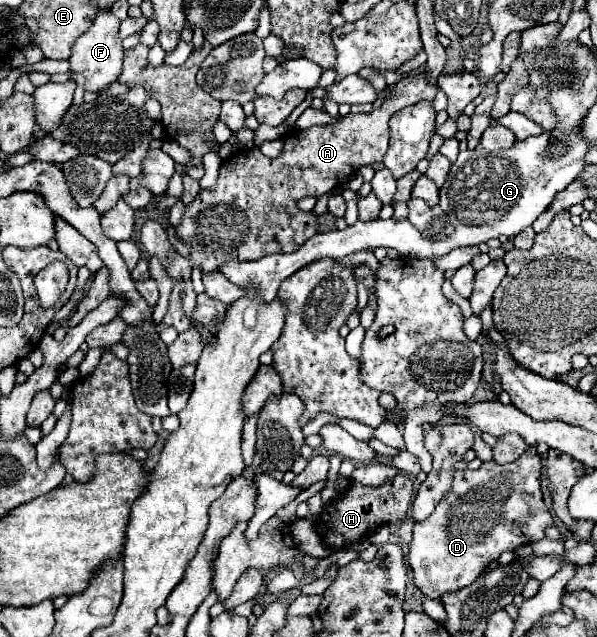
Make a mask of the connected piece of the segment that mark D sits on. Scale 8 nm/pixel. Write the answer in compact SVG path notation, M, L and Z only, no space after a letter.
M529 447L517 461L507 465L489 461L483 463L477 471L455 471L451 491L439 501L435 511L425 521L415 523L413 527L413 539L409 543L409 565L413 569L413 581L419 591L429 599L439 599L447 591L457 591L471 585L491 561L499 559L503 551L515 551L521 545L545 537L545 529L553 525L553 519L543 503L539 483L541 457L535 453L535 447Z

